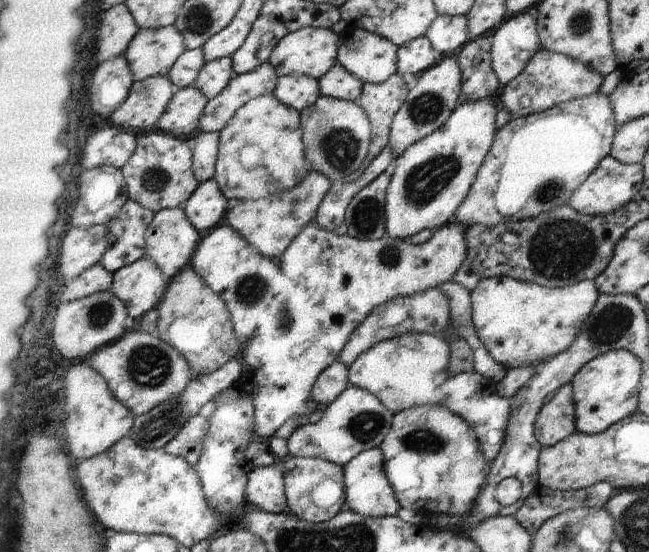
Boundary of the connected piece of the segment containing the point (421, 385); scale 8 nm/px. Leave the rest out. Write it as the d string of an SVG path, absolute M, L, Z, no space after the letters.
M412 331L358 355L347 367L349 384L374 394L392 414L422 405L442 405L463 418L486 458L493 458L501 449L503 434L513 405L512 397L501 397L496 390L482 388L482 375L475 370L451 374L448 372L450 346L445 338L430 333Z

